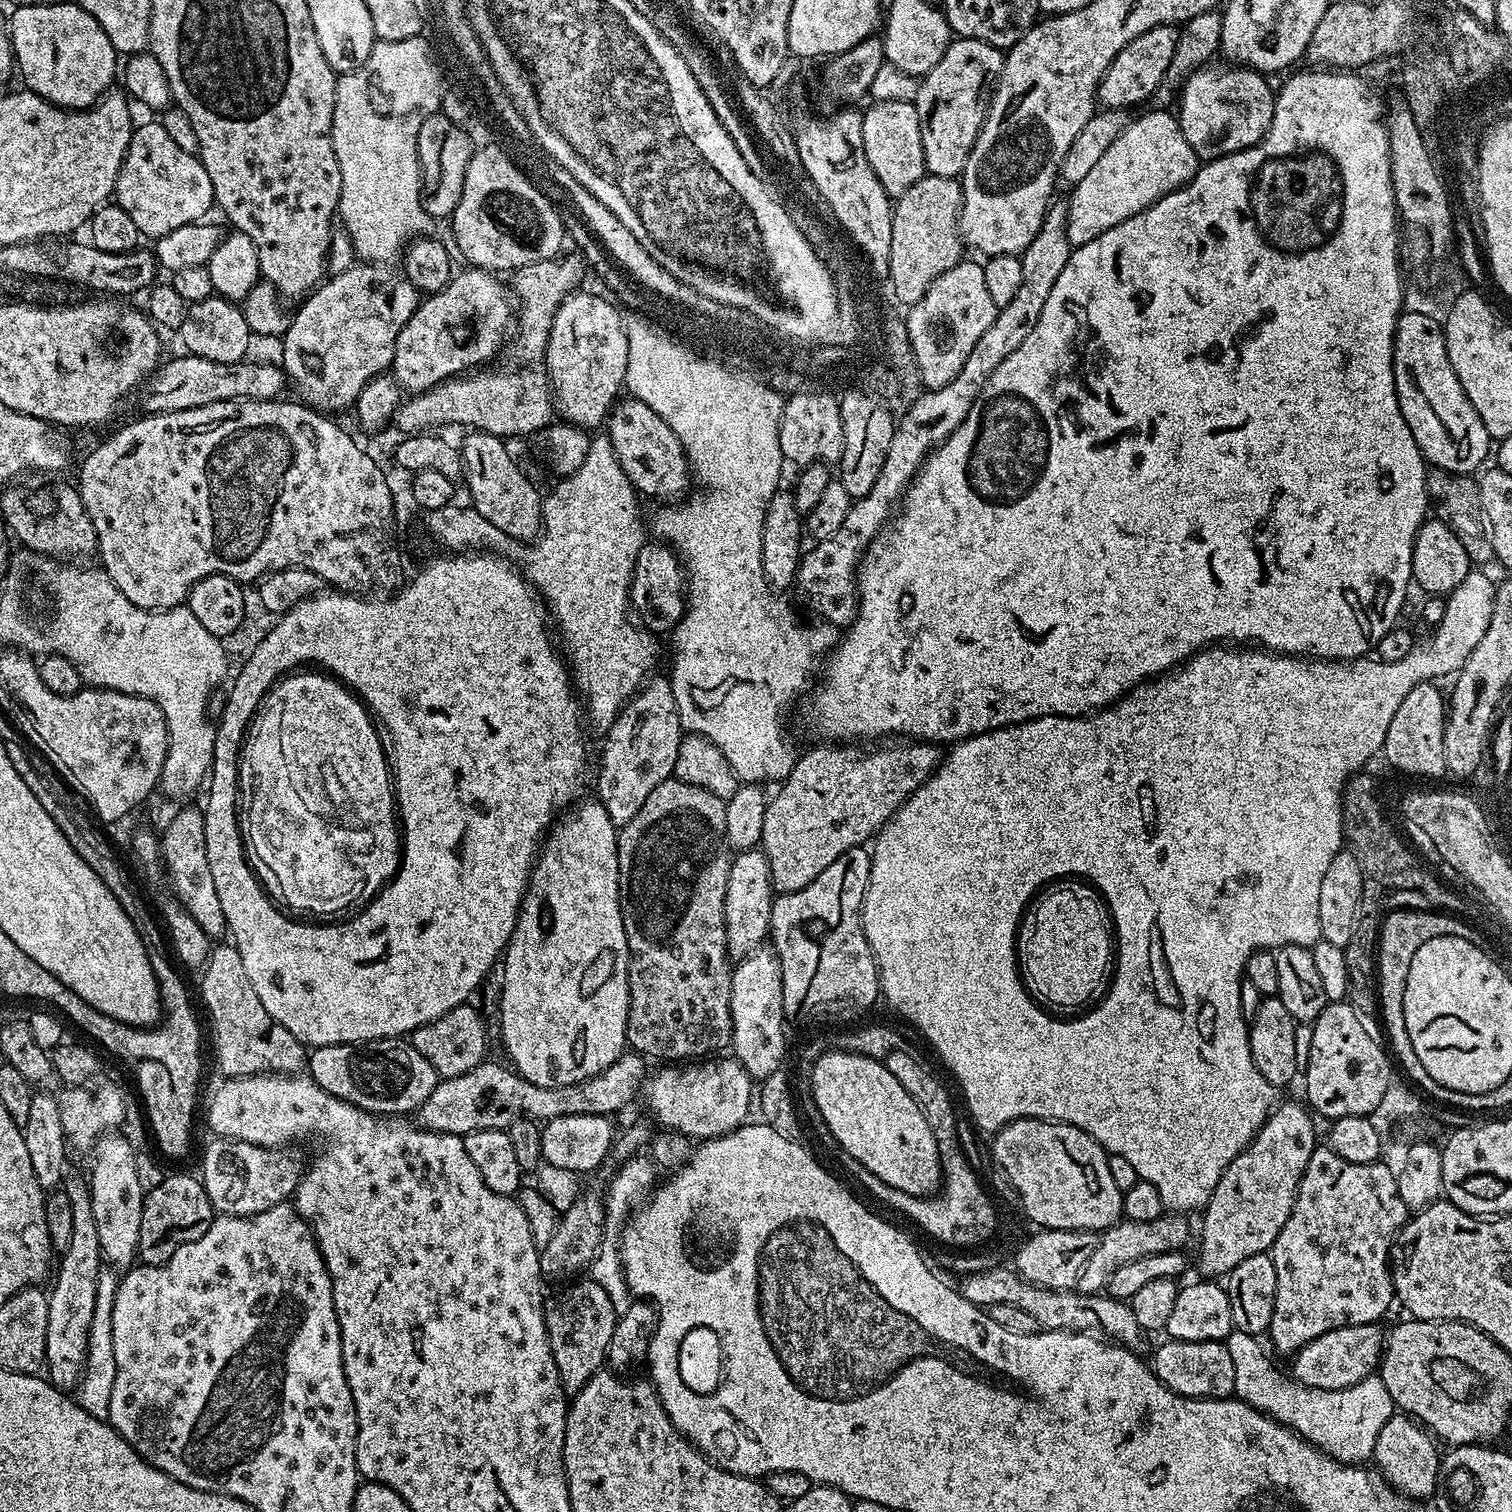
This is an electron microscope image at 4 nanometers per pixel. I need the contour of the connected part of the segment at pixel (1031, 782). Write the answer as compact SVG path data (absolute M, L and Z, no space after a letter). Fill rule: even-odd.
M1470 570L1466 578L1462 578L1454 591L1446 597L1446 614L1442 622L1438 622L1429 640L1421 639L1412 647L1410 654L1402 658L1402 662L1382 662L1377 658L1361 658L1358 660L1318 660L1286 656L1279 652L1261 650L1256 646L1209 646L1185 660L1183 664L1155 677L1132 689L1116 703L1107 708L1099 709L1082 716L1040 716L1036 720L1028 720L1024 724L1010 724L1007 728L996 728L993 732L983 732L970 736L947 749L942 763L928 780L914 794L905 800L904 805L897 808L888 823L876 833L874 843L870 848L872 857L872 873L864 891L864 907L862 923L864 936L876 960L876 971L880 974L880 991L883 999L889 1000L926 1039L932 1043L932 1048L944 1059L946 1067L952 1071L954 1079L960 1083L964 1091L964 1100L968 1103L968 1112L972 1120L984 1132L995 1134L1015 1120L1051 1120L1061 1124L1073 1124L1086 1134L1090 1134L1100 1143L1101 1148L1109 1154L1122 1154L1138 1170L1140 1179L1150 1182L1150 1186L1162 1194L1165 1209L1172 1214L1192 1214L1192 1211L1203 1210L1210 1202L1210 1194L1214 1194L1214 1186L1218 1186L1218 1178L1242 1154L1242 1150L1255 1138L1258 1130L1266 1122L1277 1103L1277 1085L1266 1082L1262 1074L1258 1074L1258 1066L1254 1066L1254 1058L1250 1054L1250 1038L1248 1037L1249 1021L1242 1014L1242 998L1240 997L1240 981L1245 979L1244 967L1257 948L1273 950L1297 944L1311 946L1320 939L1318 926L1318 893L1322 886L1322 878L1330 862L1334 862L1334 854L1342 850L1345 843L1344 806L1342 797L1346 785L1372 755L1379 753L1386 742L1386 730L1390 730L1390 721L1402 706L1402 698L1412 688L1413 684L1435 681L1435 676L1455 677L1456 673L1466 666L1466 658L1474 654L1474 646L1482 642L1482 634L1490 626L1490 618L1496 601L1497 581L1487 576L1487 571Z

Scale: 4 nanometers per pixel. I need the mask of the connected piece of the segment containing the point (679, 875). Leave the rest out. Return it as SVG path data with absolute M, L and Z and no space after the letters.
M669 778L661 782L660 785L654 786L650 794L646 797L642 810L638 810L638 814L634 814L634 818L630 818L630 822L626 822L619 829L616 837L616 845L618 846L618 874L620 875L620 909L622 910L622 922L626 930L626 942L628 943L628 1021L626 1022L626 1044L631 1051L639 1052L645 1058L660 1060L656 1062L688 1062L693 1058L704 1058L709 1054L716 1054L719 1048L727 1049L732 1042L732 1019L730 1018L730 982L732 981L733 965L730 963L728 955L728 947L726 946L726 918L724 917L724 903L726 902L726 878L730 874L730 845L727 841L726 834L726 802L718 797L717 794L710 790L703 789L702 786L692 785L690 782Z

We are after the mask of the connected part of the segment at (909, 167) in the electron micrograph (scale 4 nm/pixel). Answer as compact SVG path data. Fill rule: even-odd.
M878 100L869 105L862 112L862 146L866 150L866 162L870 170L874 170L878 182L882 182L886 194L895 198L906 194L906 190L910 190L910 186L914 186L914 182L926 174L918 110L913 102Z

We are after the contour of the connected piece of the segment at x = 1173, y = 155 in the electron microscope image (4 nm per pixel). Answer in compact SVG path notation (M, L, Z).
M1168 110L1151 111L1137 120L1136 117L1131 119L1122 134L1114 138L1110 150L1098 158L1090 174L1071 189L1072 197L1066 200L1066 207L1072 245L1079 246L1098 238L1098 234L1146 210L1196 177L1202 161L1194 146L1186 142L1179 119Z

